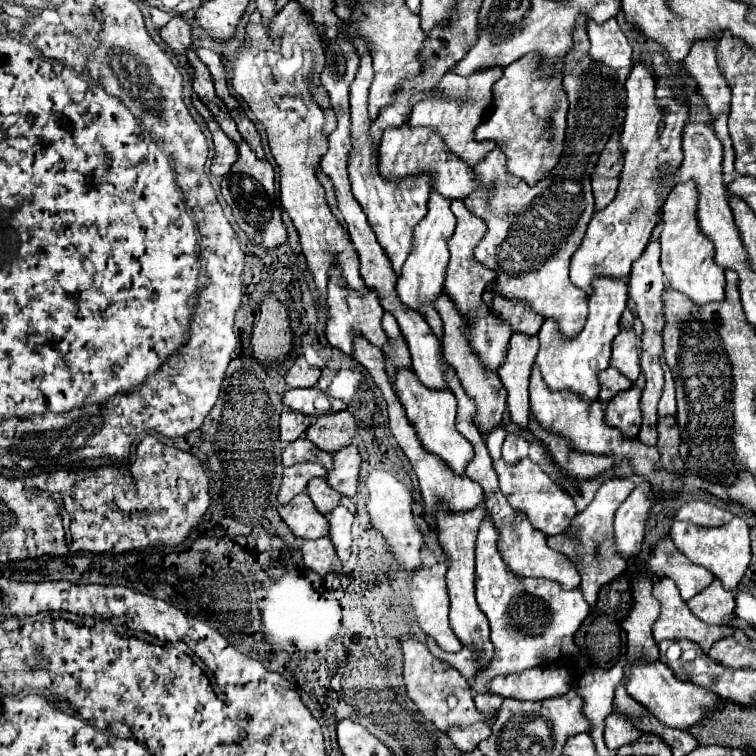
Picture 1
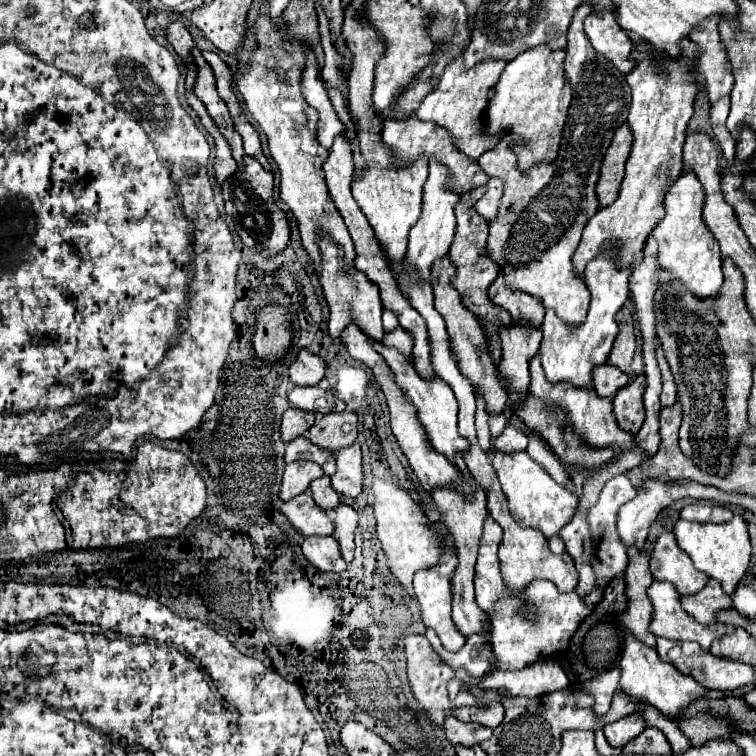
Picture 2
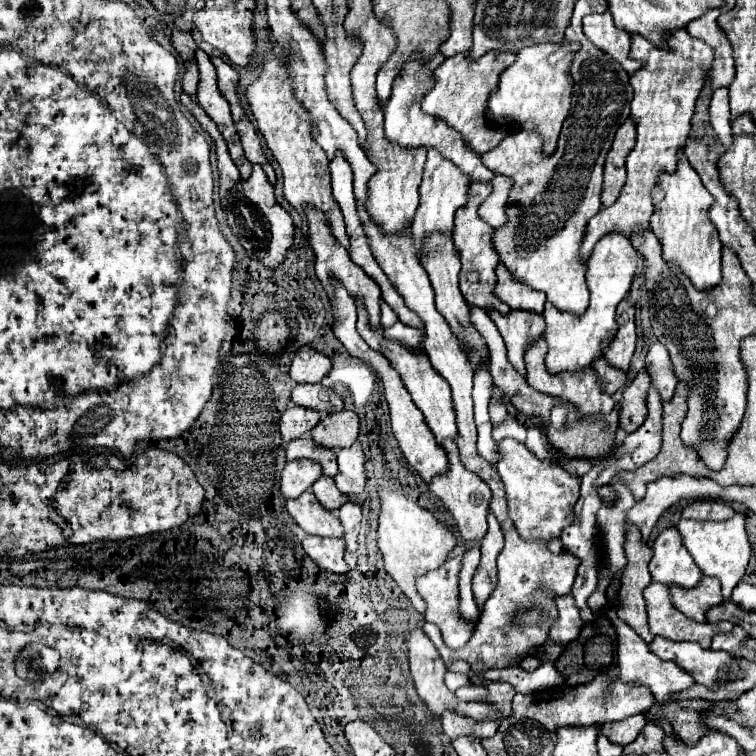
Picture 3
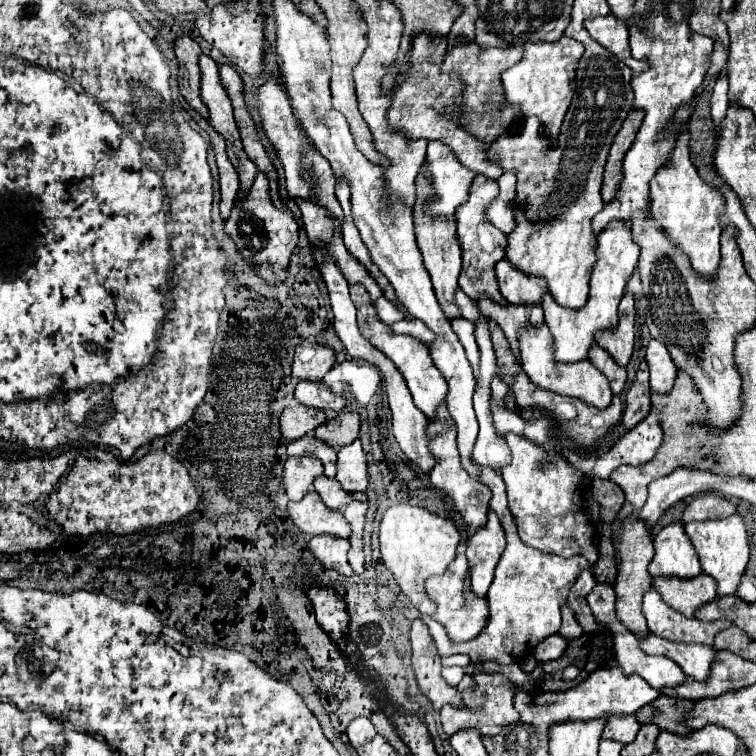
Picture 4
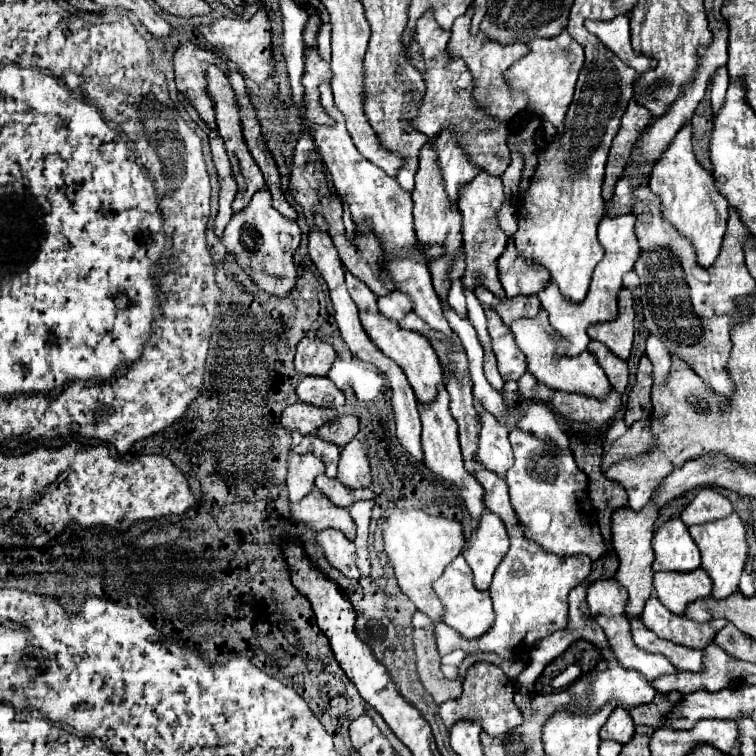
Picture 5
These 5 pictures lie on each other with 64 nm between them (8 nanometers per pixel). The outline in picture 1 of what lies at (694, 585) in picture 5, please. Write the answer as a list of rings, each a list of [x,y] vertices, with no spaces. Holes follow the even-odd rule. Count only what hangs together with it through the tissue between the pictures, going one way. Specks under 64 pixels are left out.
[[[712,580],[712,584],[706,588],[706,590],[702,590],[700,594],[696,594],[694,598],[690,598],[688,602],[686,602],[686,606],[690,608],[690,612],[696,616],[696,618],[700,618],[702,622],[706,622],[706,624],[728,624],[732,618],[734,618],[734,592],[728,592],[728,590],[724,590],[724,586],[720,584],[720,580]]]

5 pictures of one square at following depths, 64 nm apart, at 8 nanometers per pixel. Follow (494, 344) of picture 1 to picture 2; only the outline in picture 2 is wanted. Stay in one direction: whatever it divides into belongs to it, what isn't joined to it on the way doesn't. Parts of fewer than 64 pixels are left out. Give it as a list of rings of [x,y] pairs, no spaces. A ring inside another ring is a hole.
[[[478,186],[472,188],[472,192],[466,192],[460,200],[460,204],[456,206],[456,234],[454,234],[454,242],[450,246],[450,260],[456,264],[456,276],[454,276],[454,288],[460,292],[462,296],[462,304],[474,312],[480,320],[490,322],[492,326],[488,326],[488,330],[498,330],[500,324],[510,324],[512,318],[508,316],[508,310],[496,306],[490,298],[488,298],[488,288],[490,284],[496,280],[498,276],[498,264],[486,256],[486,238],[488,238],[488,222],[474,210],[474,204],[486,194],[486,186]]]

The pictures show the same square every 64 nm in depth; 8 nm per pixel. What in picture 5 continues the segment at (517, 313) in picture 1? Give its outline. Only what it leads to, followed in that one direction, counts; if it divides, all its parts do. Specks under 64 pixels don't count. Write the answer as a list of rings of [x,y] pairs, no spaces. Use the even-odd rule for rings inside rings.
[[[514,236],[508,238],[508,246],[498,260],[498,270],[500,270],[500,282],[508,298],[520,294],[522,296],[538,294],[540,288],[544,288],[544,284],[548,284],[550,280],[550,272],[544,266],[534,264],[532,260],[520,256],[520,252],[514,246]]]

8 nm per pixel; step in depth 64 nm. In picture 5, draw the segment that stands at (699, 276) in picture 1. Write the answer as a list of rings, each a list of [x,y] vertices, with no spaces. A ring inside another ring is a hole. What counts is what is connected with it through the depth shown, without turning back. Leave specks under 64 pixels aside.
[[[686,122],[680,132],[674,136],[670,146],[664,150],[662,158],[656,162],[650,174],[650,188],[654,194],[662,198],[662,214],[670,220],[670,224],[680,230],[692,244],[696,246],[698,264],[710,268],[718,258],[722,236],[726,232],[728,220],[728,200],[716,190],[714,178],[698,164],[692,150],[692,128]]]

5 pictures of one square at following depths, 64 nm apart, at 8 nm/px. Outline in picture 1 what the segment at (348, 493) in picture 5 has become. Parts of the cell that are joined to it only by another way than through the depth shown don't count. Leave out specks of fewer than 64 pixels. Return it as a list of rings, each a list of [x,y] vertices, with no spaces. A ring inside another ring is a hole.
[[[314,478],[314,480],[310,480],[308,494],[310,494],[314,506],[322,514],[332,512],[340,504],[340,498],[342,498],[334,488],[330,488],[330,484],[326,482],[326,478]]]

